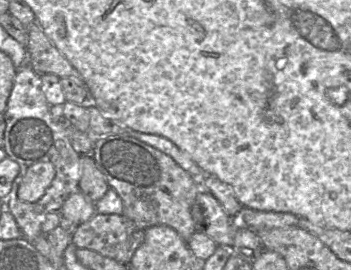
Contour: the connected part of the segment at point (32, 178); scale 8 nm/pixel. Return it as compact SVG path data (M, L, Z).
M38 162L30 166L18 187L21 201L34 203L41 199L55 178L56 170L50 162Z

